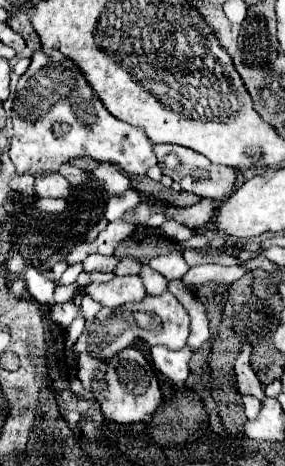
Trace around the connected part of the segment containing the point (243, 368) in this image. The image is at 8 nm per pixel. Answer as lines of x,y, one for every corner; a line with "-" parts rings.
245,340
241,344
241,350
237,354
235,360
235,374
237,374
237,388
241,394
251,394
259,400
265,398
263,394
263,384
257,380
251,364
249,364
249,356
251,356
251,344

